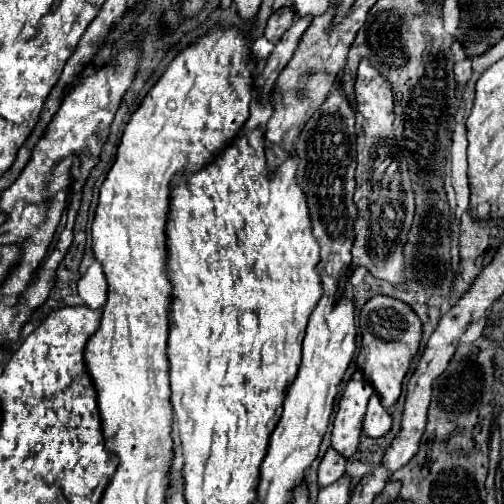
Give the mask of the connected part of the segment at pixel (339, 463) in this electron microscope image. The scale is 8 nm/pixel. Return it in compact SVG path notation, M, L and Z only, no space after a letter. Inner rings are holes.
M328 448L328 452L324 454L324 458L320 462L320 468L318 468L318 484L330 486L344 472L346 472L346 458L340 452L336 452L334 448Z

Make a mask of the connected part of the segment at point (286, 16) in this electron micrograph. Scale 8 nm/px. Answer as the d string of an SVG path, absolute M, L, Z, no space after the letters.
M278 8L276 12L272 12L272 16L268 18L264 36L276 44L276 40L280 40L280 36L292 26L294 22L294 8Z

